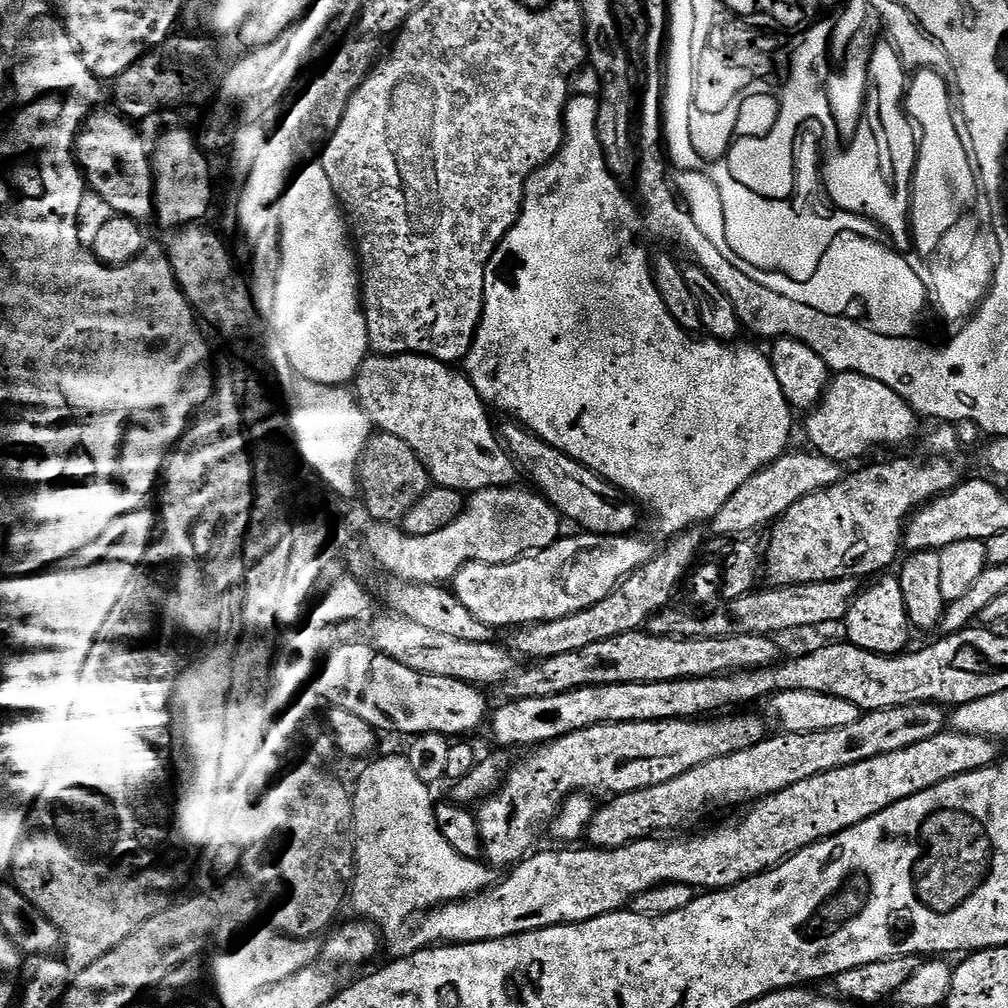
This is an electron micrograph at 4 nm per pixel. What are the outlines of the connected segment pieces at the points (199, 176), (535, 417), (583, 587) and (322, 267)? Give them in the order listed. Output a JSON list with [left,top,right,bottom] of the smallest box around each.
[[151,128,212,230],[462,66,794,538],[451,534,654,630],[274,163,370,385]]

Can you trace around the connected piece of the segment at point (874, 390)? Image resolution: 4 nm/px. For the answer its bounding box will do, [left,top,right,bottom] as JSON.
[804,370,921,466]

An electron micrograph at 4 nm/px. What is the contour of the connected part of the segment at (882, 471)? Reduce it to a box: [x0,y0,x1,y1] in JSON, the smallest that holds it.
[766,459,962,586]

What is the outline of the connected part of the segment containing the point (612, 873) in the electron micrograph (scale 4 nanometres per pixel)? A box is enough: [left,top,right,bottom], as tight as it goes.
[408,730,998,950]

